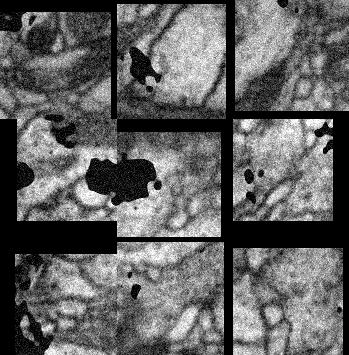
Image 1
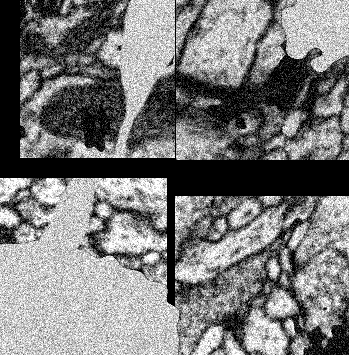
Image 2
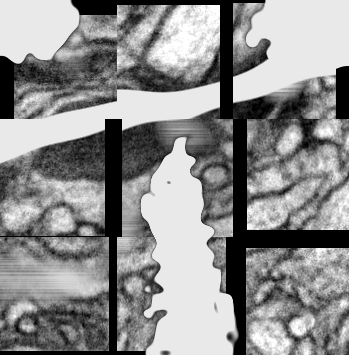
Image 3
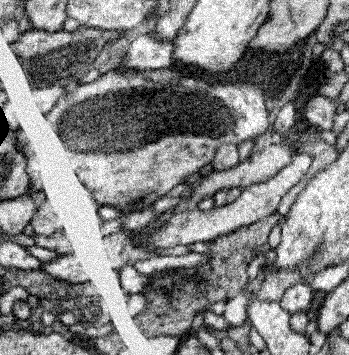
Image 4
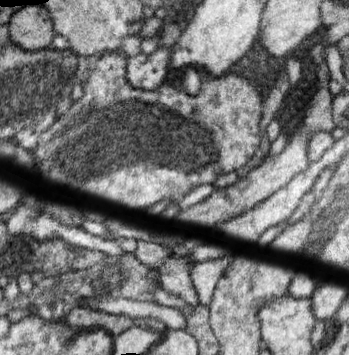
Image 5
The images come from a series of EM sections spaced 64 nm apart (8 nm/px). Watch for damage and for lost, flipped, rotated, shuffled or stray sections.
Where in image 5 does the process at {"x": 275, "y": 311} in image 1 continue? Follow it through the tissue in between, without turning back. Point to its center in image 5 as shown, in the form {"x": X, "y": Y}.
{"x": 303, "y": 286}

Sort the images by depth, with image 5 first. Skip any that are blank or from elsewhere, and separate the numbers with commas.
5, 4, 3, 2, 1

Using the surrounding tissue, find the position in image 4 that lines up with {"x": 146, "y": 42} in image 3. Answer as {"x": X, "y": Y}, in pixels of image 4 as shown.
{"x": 168, "y": 38}

